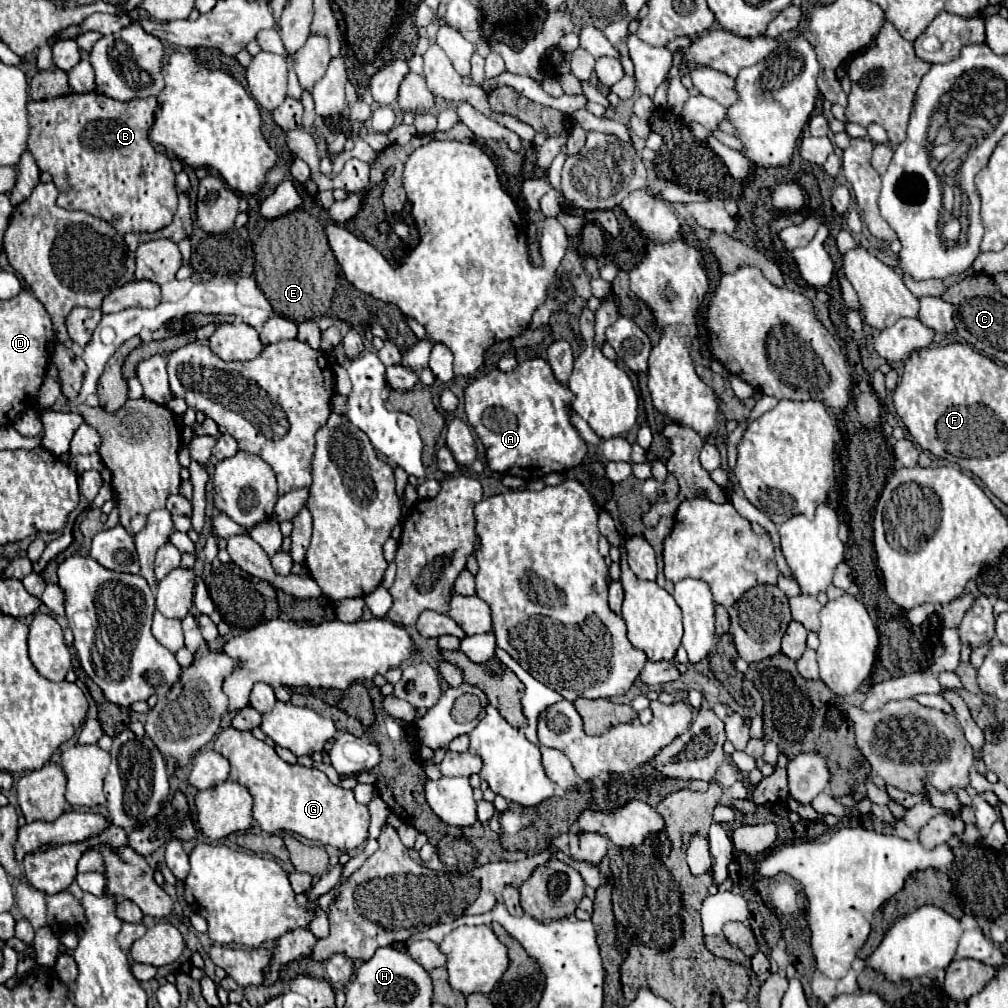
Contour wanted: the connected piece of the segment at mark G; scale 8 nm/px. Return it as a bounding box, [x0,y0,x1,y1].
[212,726,370,850]

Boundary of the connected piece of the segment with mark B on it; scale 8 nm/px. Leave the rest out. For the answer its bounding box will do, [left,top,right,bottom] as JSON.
[28,92,178,234]

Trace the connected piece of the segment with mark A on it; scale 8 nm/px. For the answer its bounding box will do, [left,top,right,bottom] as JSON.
[464,358,588,480]

